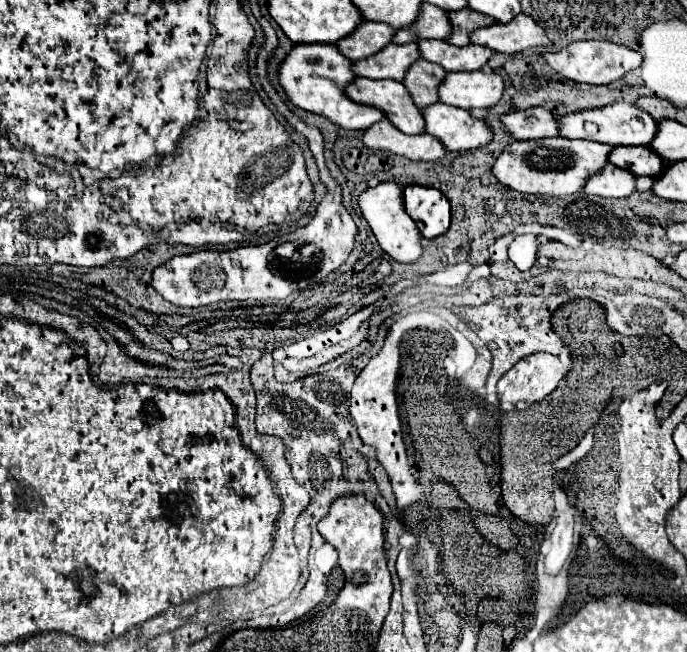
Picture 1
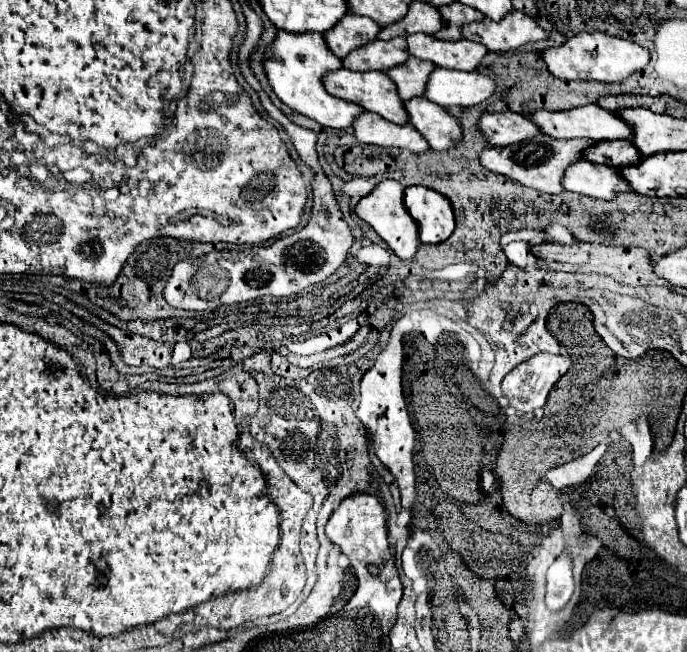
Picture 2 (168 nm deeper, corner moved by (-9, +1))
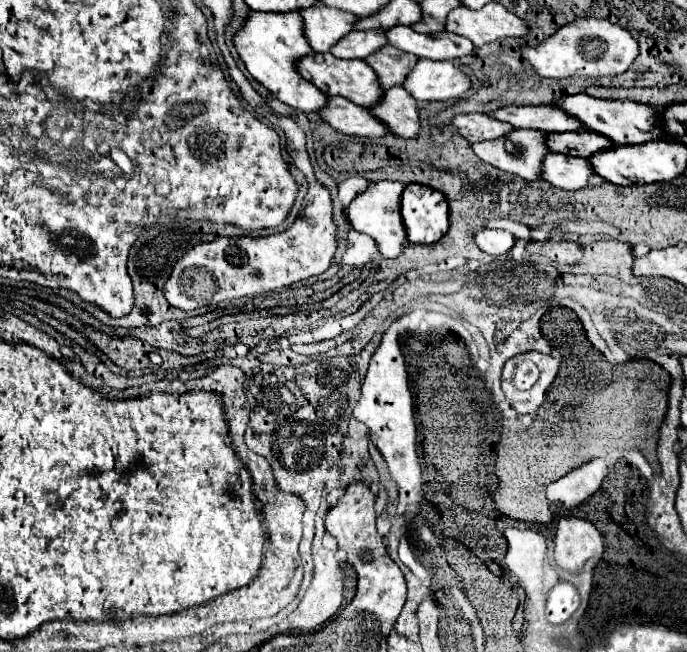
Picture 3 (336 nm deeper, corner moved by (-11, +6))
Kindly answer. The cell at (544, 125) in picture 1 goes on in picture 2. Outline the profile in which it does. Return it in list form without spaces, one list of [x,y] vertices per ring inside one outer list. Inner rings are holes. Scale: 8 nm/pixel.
[[[512,111],[484,113],[478,121],[478,131],[482,131],[482,135],[486,137],[486,143],[494,147],[520,143],[540,133],[530,119]]]

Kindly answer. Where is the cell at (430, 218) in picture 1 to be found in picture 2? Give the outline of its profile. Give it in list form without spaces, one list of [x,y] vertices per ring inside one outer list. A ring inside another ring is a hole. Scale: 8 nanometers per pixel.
[[[406,187],[404,205],[418,225],[418,237],[422,243],[436,245],[452,235],[454,213],[444,195],[428,187]]]

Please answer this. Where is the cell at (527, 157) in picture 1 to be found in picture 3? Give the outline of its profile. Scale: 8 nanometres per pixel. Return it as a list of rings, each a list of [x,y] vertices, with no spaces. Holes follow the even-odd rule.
[[[516,130],[500,140],[472,144],[472,150],[482,162],[498,170],[514,172],[524,180],[540,180],[542,162],[550,154],[546,138],[548,134],[540,130]]]

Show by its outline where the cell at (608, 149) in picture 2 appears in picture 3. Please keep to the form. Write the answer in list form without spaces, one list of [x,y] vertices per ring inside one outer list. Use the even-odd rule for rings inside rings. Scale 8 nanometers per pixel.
[[[560,132],[560,134],[548,134],[548,148],[552,152],[568,154],[568,156],[582,156],[590,158],[596,152],[612,148],[612,140],[596,134],[596,132]]]

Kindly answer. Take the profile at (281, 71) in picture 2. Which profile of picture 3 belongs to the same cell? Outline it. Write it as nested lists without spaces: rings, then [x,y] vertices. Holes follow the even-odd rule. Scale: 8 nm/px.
[[[250,12],[246,26],[234,38],[236,50],[246,64],[246,70],[264,84],[280,102],[300,110],[300,112],[320,112],[328,106],[328,96],[318,90],[312,82],[302,78],[296,68],[296,62],[312,52],[312,46],[304,34],[304,22],[300,12],[286,14],[264,14]]]

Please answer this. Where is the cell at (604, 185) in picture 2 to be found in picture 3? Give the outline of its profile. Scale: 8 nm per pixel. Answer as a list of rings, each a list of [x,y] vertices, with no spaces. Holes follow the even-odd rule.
[[[552,152],[552,156],[544,160],[544,180],[548,180],[552,186],[564,190],[580,190],[590,186],[592,176],[596,176],[596,172],[588,162],[588,158],[564,156]]]

